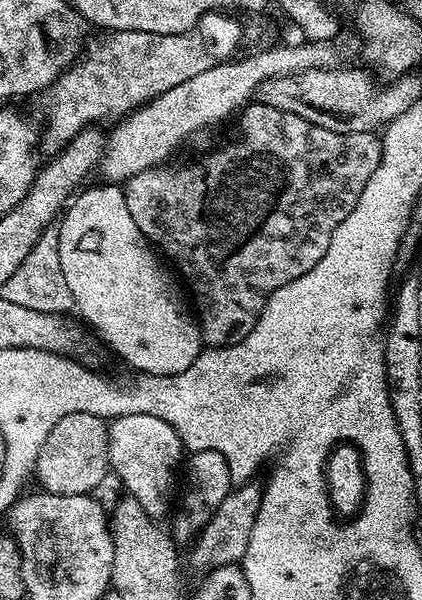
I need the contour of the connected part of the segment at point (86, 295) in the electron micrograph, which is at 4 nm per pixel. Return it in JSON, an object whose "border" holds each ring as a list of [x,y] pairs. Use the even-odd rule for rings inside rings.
{"border":[[[117,184],[100,185],[91,190],[82,189],[68,205],[66,218],[59,226],[59,258],[66,282],[74,294],[76,309],[81,310],[82,316],[97,329],[98,336],[141,376],[168,376],[183,372],[191,368],[203,349],[198,319],[189,315],[189,306],[185,303],[186,291],[176,277],[173,279],[169,275],[170,267],[139,232],[131,212],[127,210],[124,189]]]}

